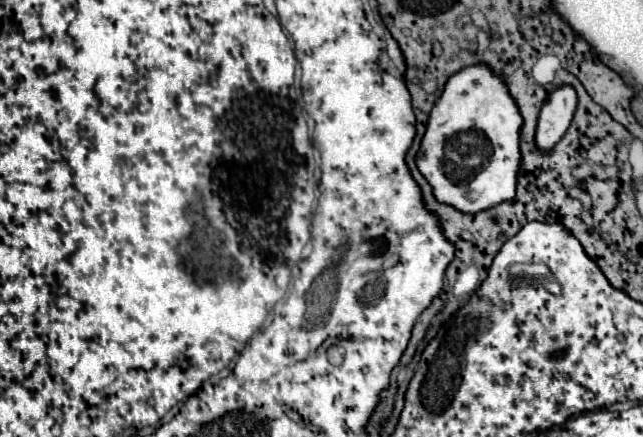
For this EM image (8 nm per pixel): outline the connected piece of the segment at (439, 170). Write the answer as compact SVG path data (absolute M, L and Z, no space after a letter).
M485 64L463 68L447 80L443 94L435 102L425 136L421 140L421 150L415 156L415 164L419 172L425 176L425 180L431 184L437 202L453 206L463 214L477 214L501 202L513 200L517 168L521 164L519 130L521 114L517 112L517 104L513 104L509 92L505 92L505 84L501 84L501 80L497 80L493 72L485 68Z

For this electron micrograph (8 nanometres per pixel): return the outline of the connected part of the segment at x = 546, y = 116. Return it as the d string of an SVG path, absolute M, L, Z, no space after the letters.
M561 86L549 96L549 100L541 108L537 122L537 132L535 132L537 150L541 152L553 150L553 146L567 132L575 108L577 108L577 94L571 86Z

